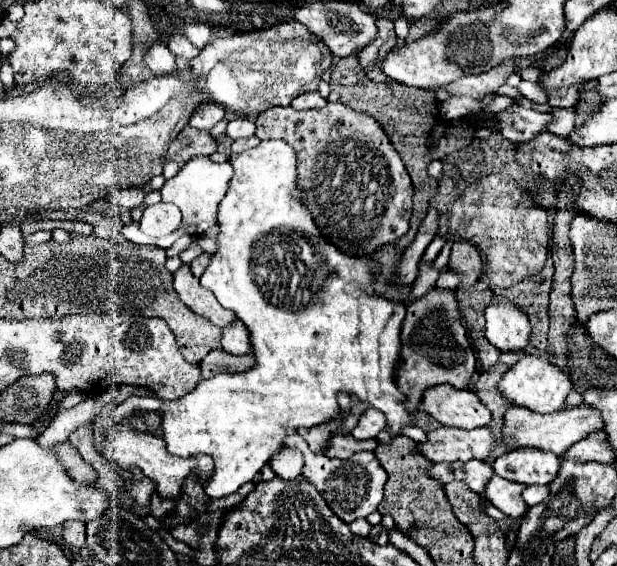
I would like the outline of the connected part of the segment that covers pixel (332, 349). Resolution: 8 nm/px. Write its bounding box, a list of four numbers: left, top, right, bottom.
[90,140,412,498]

